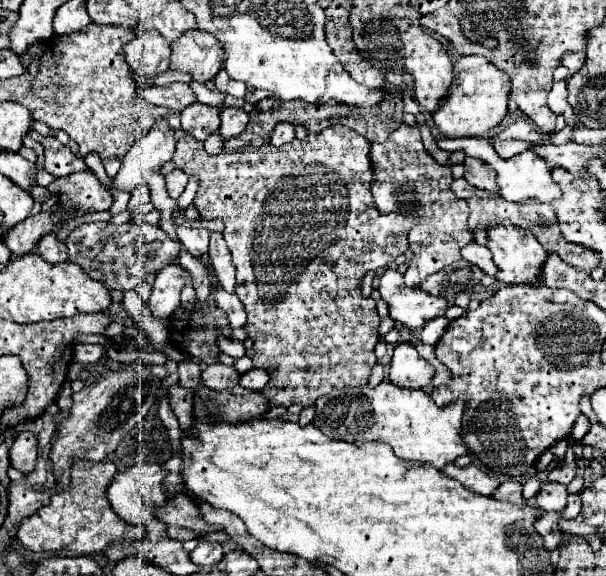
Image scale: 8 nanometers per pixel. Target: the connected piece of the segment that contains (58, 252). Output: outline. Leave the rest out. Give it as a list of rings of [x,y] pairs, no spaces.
[[[60,225],[54,233],[42,237],[40,243],[38,243],[38,247],[36,247],[36,253],[42,255],[42,257],[44,257],[46,261],[50,261],[50,263],[62,263],[62,261],[68,261],[66,245],[60,243],[60,241],[56,239],[56,233],[58,233],[60,229],[62,229],[62,225]]]

